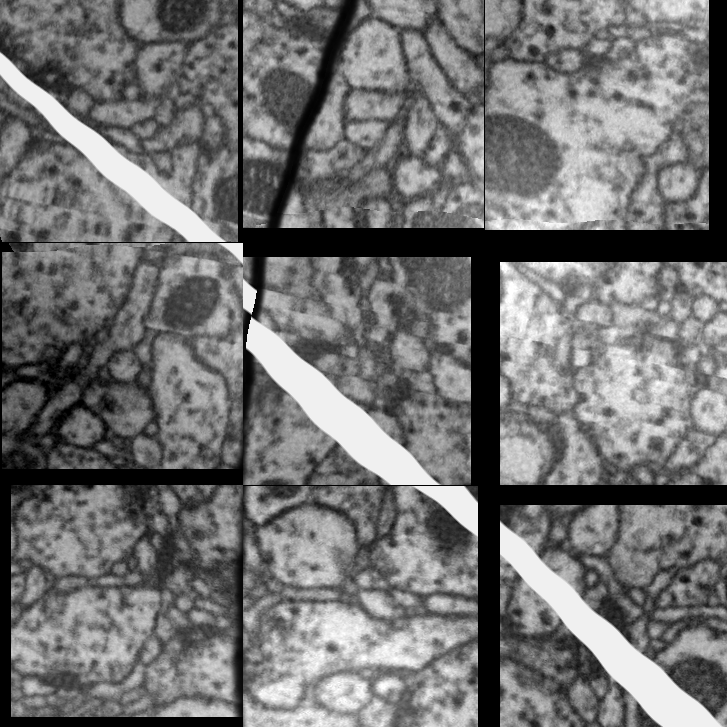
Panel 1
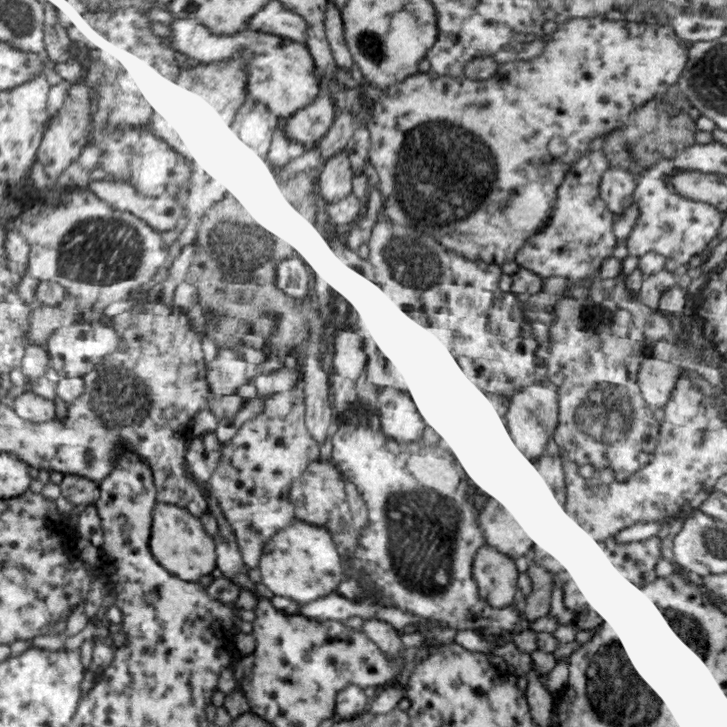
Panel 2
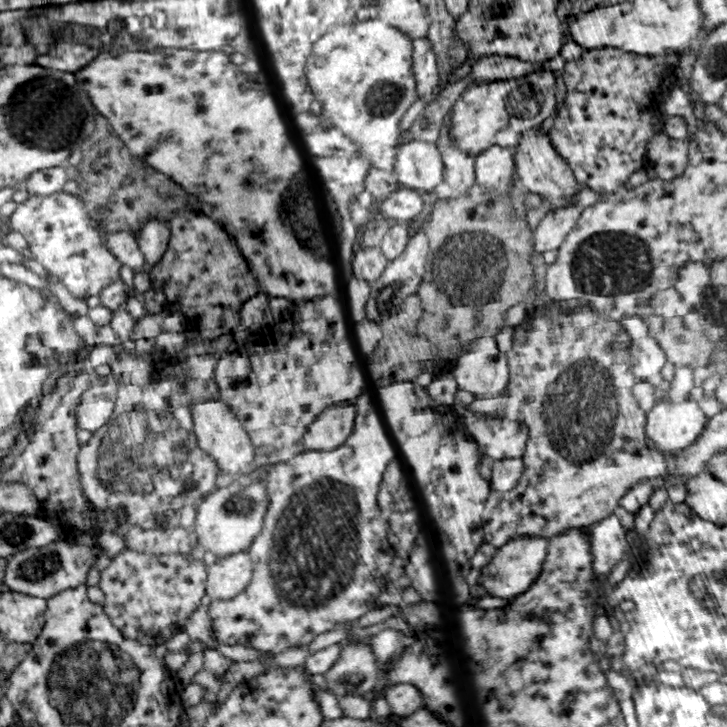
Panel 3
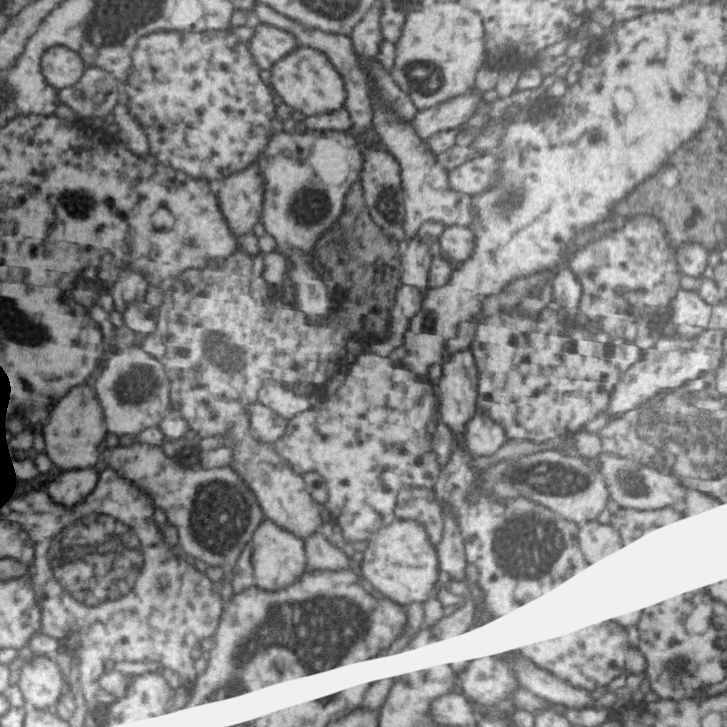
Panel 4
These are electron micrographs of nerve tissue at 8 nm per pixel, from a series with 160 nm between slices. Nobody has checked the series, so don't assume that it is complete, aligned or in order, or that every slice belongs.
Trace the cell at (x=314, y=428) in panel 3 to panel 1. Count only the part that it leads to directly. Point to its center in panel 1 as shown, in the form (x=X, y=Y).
(x=455, y=382)

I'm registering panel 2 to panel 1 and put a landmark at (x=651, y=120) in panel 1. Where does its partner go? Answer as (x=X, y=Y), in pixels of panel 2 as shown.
(x=581, y=113)

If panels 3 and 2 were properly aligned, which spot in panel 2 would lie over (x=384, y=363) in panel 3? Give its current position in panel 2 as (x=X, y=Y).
(x=322, y=345)

